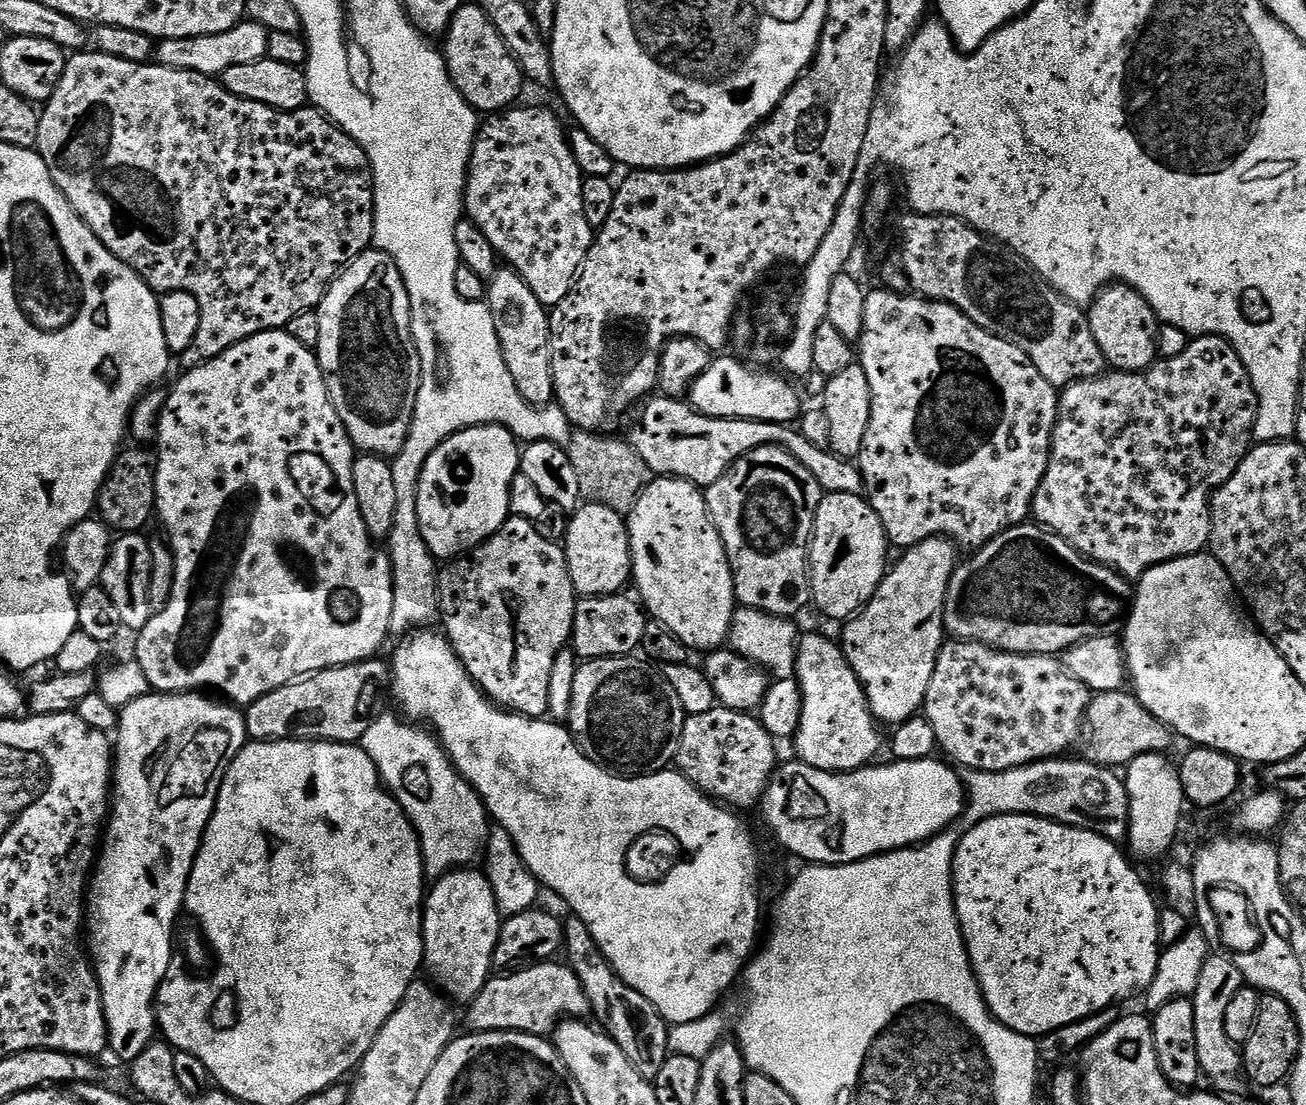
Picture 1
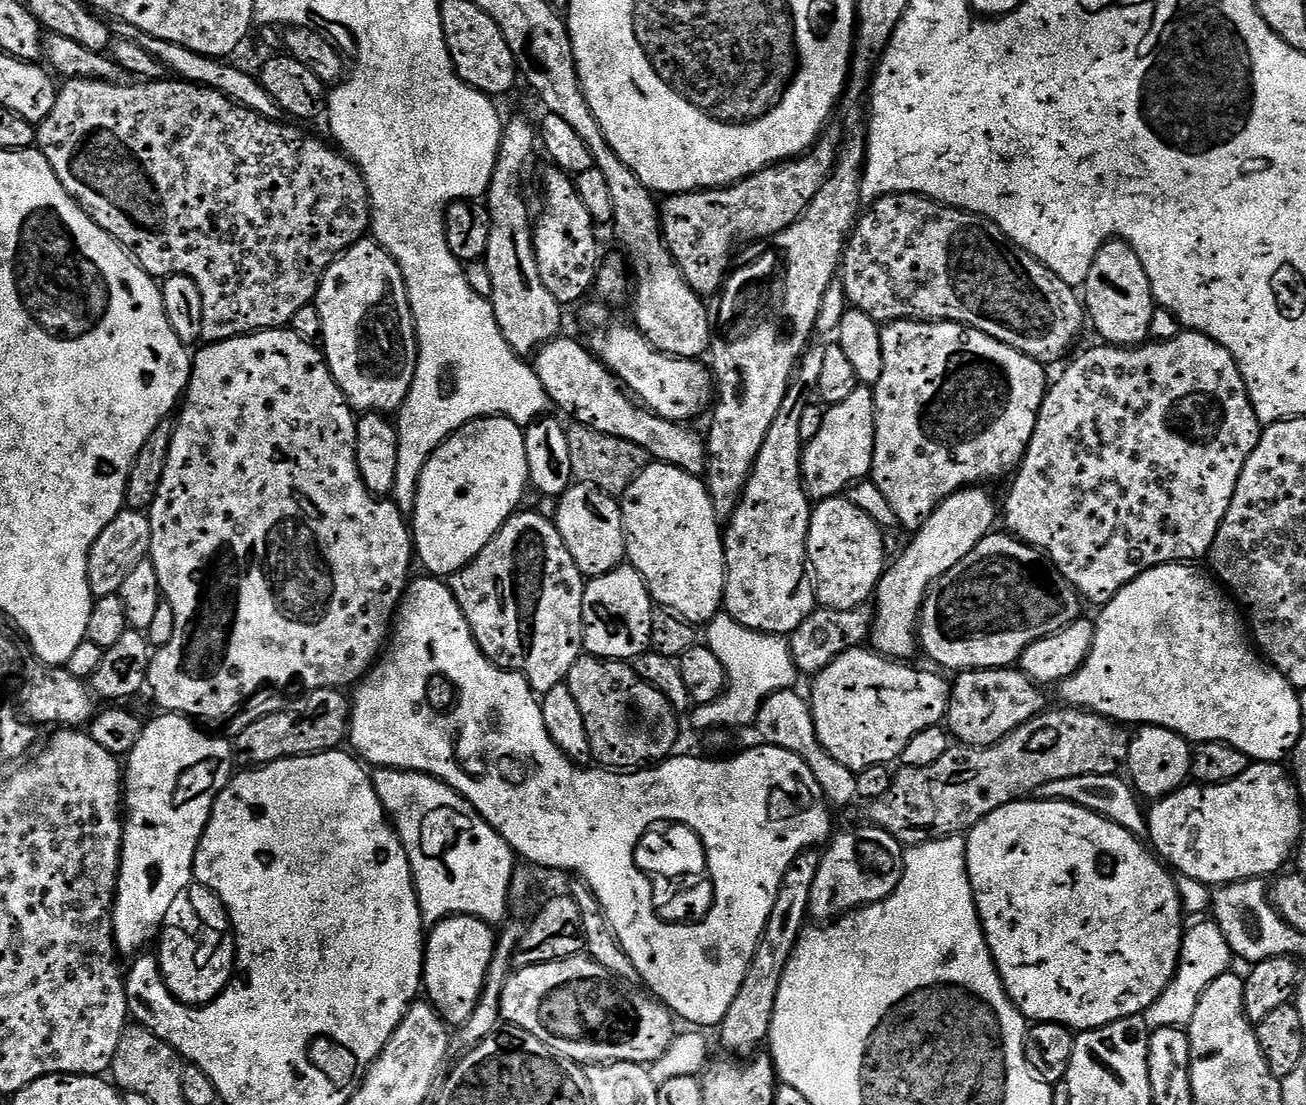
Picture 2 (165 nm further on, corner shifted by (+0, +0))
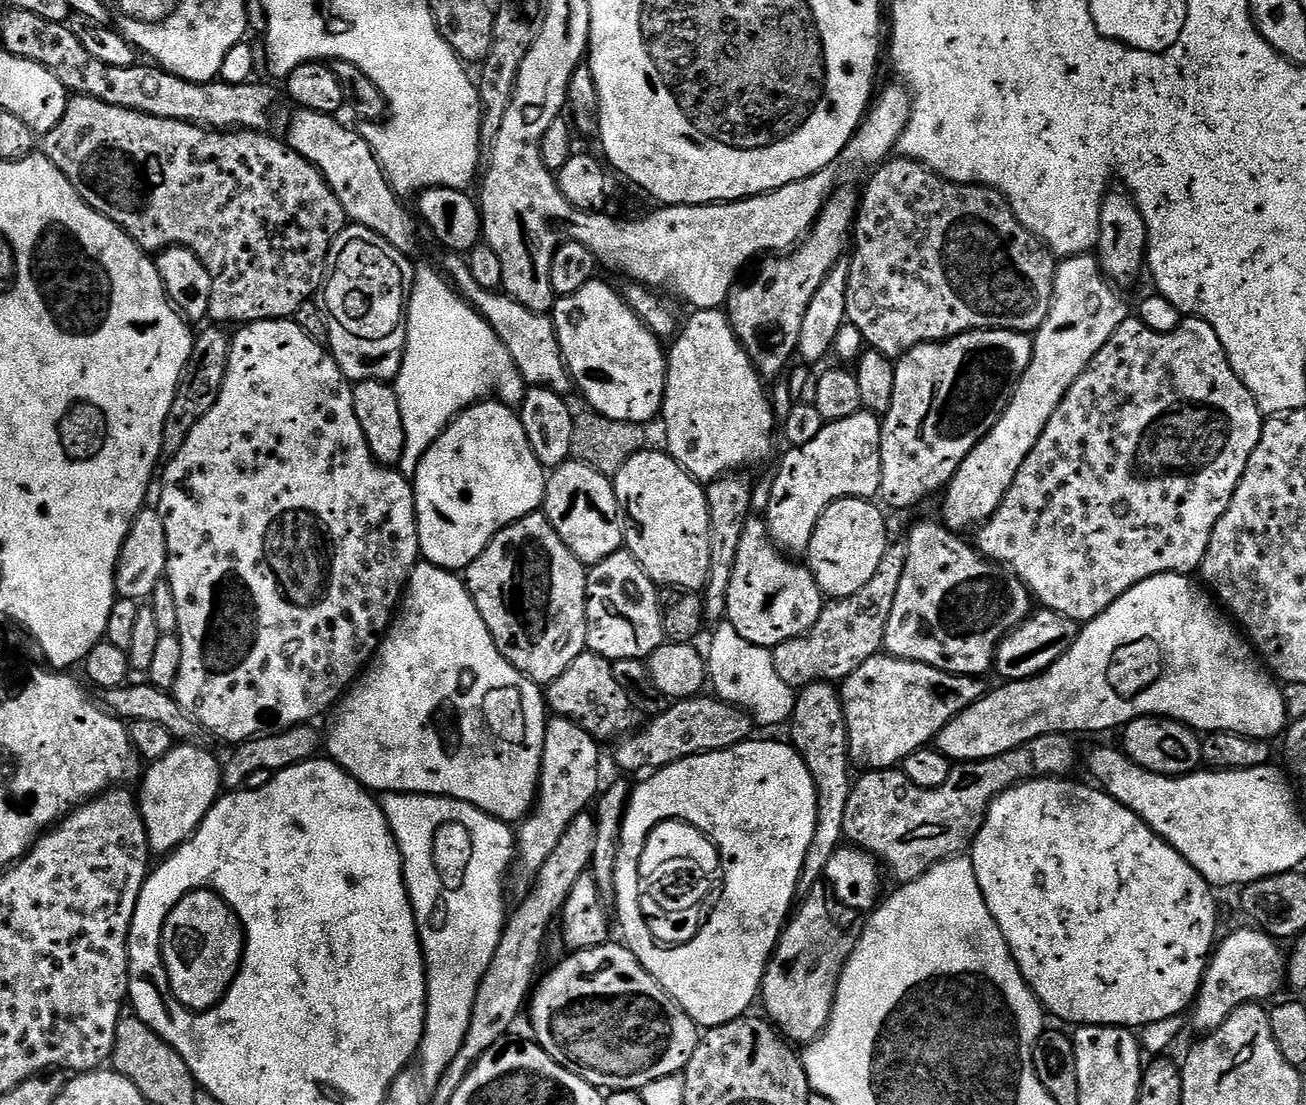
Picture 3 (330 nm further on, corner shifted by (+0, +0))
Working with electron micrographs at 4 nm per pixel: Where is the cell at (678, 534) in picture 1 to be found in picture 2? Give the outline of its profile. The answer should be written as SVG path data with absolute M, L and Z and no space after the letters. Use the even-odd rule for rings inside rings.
M652 462L646 470L642 470L642 474L638 474L638 478L634 478L634 482L630 482L618 503L624 523L627 563L642 574L653 601L661 608L677 612L694 626L707 625L724 607L724 538L707 484L701 477L691 476L686 470Z

